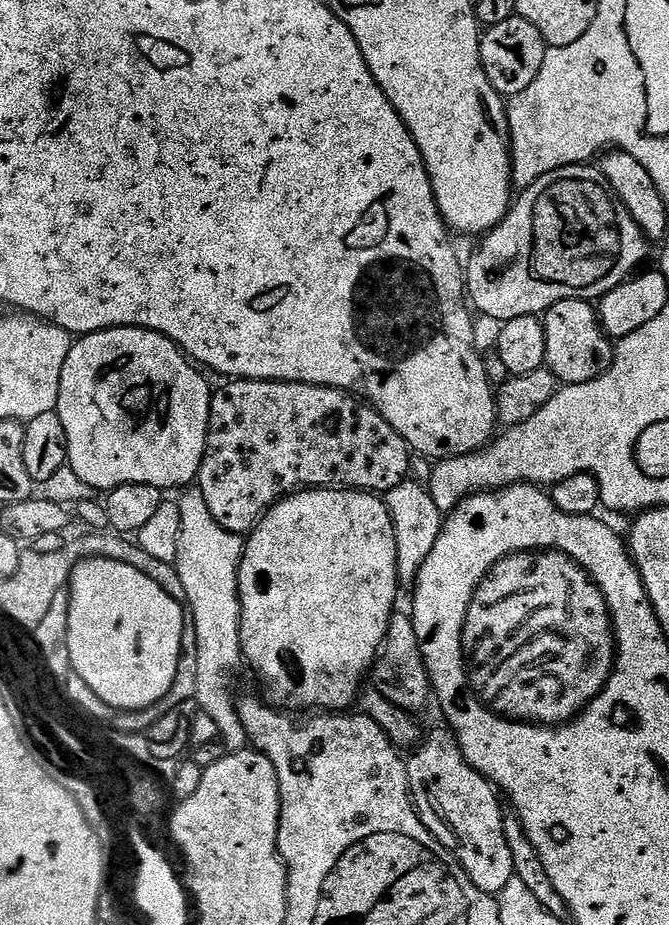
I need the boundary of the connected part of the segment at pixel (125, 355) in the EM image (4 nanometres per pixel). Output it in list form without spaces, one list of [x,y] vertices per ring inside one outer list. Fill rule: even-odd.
[[[107,328],[101,332],[92,332],[89,336],[79,337],[73,343],[70,354],[66,354],[66,366],[62,366],[62,382],[58,390],[55,410],[62,422],[62,430],[66,430],[67,467],[86,486],[95,489],[100,494],[107,494],[112,489],[127,484],[145,484],[161,490],[180,487],[183,489],[185,486],[191,485],[199,477],[202,458],[208,445],[208,423],[214,395],[213,389],[208,389],[203,375],[205,376],[205,373],[181,352],[179,346],[170,337],[164,336],[161,332],[151,332],[148,328]]]

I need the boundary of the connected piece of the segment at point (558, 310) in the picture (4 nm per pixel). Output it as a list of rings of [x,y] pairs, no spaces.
[[[563,300],[543,313],[547,368],[561,385],[585,384],[597,380],[612,365],[614,344],[600,325],[597,309],[587,300]]]

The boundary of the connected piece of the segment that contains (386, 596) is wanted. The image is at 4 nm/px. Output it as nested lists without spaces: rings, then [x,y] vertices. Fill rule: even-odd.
[[[309,488],[307,490],[297,490],[293,492],[291,496],[286,496],[283,500],[278,501],[277,504],[273,504],[272,507],[264,513],[264,517],[260,519],[260,523],[257,524],[251,532],[247,533],[242,562],[238,570],[238,590],[240,591],[240,650],[243,659],[247,661],[247,663],[249,660],[249,662],[252,663],[253,670],[260,675],[260,680],[264,683],[265,690],[268,691],[269,697],[267,696],[267,699],[281,710],[296,710],[292,708],[312,708],[308,710],[351,709],[348,707],[350,707],[351,704],[355,705],[358,697],[361,695],[362,685],[360,686],[360,683],[366,680],[372,665],[376,663],[376,657],[380,647],[384,645],[386,630],[390,626],[392,617],[398,608],[398,605],[396,605],[396,591],[400,592],[401,588],[398,574],[398,550],[395,548],[394,526],[392,525],[385,501],[381,499],[379,495],[370,492],[361,492],[359,490],[345,490],[343,488]]]

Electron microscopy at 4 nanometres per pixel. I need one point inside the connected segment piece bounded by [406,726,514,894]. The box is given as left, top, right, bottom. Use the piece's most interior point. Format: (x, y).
(460, 808)

